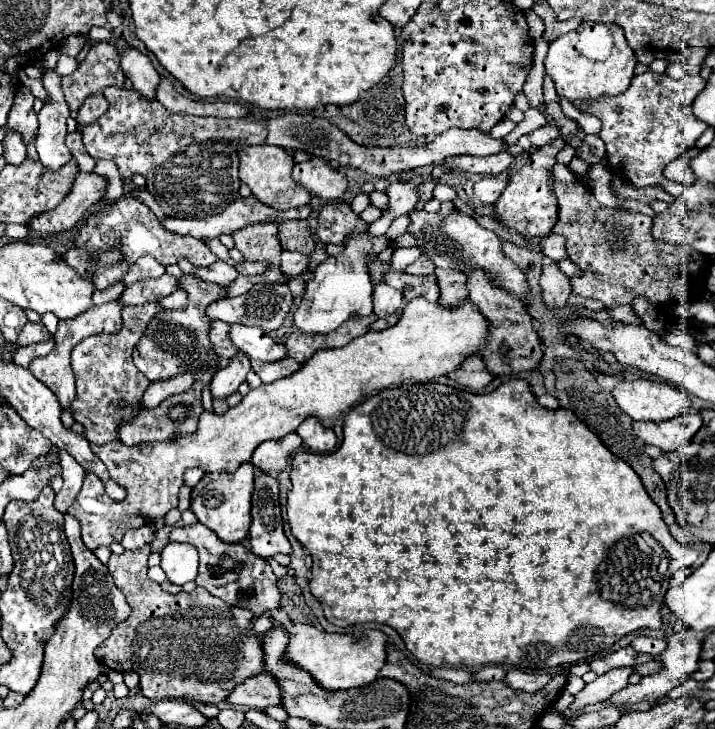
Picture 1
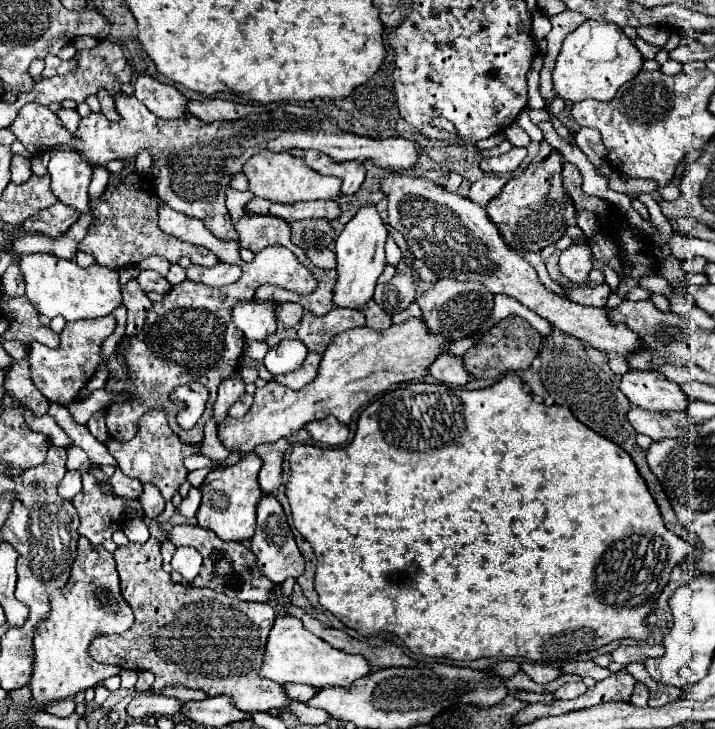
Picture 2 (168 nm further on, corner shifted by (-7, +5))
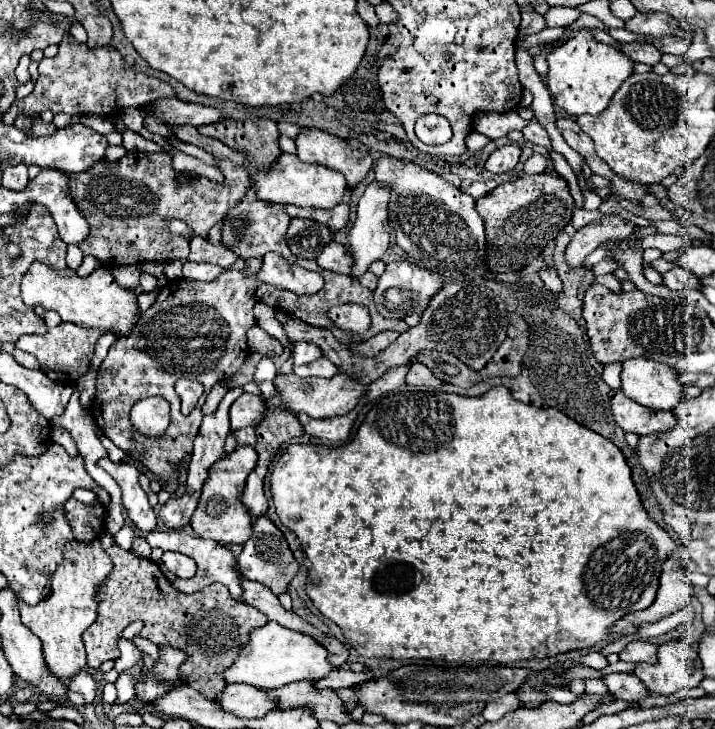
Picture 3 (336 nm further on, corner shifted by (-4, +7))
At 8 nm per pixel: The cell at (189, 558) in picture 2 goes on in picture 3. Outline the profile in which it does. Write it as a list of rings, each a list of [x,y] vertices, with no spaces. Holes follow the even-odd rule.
[[[164,551],[162,561],[164,561],[164,565],[166,565],[176,577],[190,579],[190,577],[194,577],[194,573],[196,573],[196,563],[194,563],[194,559],[188,557],[188,555],[184,555],[184,553]]]

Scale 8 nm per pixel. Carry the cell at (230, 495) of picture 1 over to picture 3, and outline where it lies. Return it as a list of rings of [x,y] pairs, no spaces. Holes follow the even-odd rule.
[[[240,445],[240,447],[236,447],[234,453],[220,459],[208,471],[208,479],[204,481],[198,509],[194,511],[192,523],[190,523],[192,529],[200,537],[214,539],[222,545],[230,545],[230,543],[244,545],[248,541],[248,537],[252,535],[252,517],[248,515],[248,509],[242,503],[242,493],[244,493],[244,485],[246,485],[250,471],[256,467],[256,461],[258,461],[258,455],[256,455],[254,447]]]

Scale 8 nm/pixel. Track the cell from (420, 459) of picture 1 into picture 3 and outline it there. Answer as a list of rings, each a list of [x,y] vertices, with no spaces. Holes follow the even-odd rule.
[[[496,385],[480,397],[436,391],[384,395],[366,413],[352,443],[342,447],[288,445],[274,461],[270,489],[280,521],[296,533],[312,563],[306,583],[308,597],[322,615],[342,629],[346,641],[364,657],[442,659],[466,664],[494,659],[498,663],[510,663],[606,645],[616,639],[612,625],[620,617],[652,605],[660,585],[662,565],[676,549],[672,537],[648,517],[632,481],[630,467],[612,441],[584,429],[558,409],[538,409],[516,401],[504,385]]]

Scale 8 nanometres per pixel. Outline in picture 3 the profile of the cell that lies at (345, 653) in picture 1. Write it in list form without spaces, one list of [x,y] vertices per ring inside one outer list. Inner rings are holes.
[[[268,621],[264,627],[250,633],[248,645],[242,649],[236,663],[226,669],[224,679],[226,683],[248,683],[254,687],[274,689],[294,681],[318,681],[334,669],[336,667],[328,661],[326,647],[316,639],[286,629],[276,621]]]

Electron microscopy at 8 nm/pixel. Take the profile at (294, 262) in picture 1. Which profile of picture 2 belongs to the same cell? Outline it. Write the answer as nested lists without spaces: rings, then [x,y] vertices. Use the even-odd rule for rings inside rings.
[[[327,247],[325,249],[309,249],[307,257],[315,267],[335,269],[335,251],[333,249],[327,249]]]

